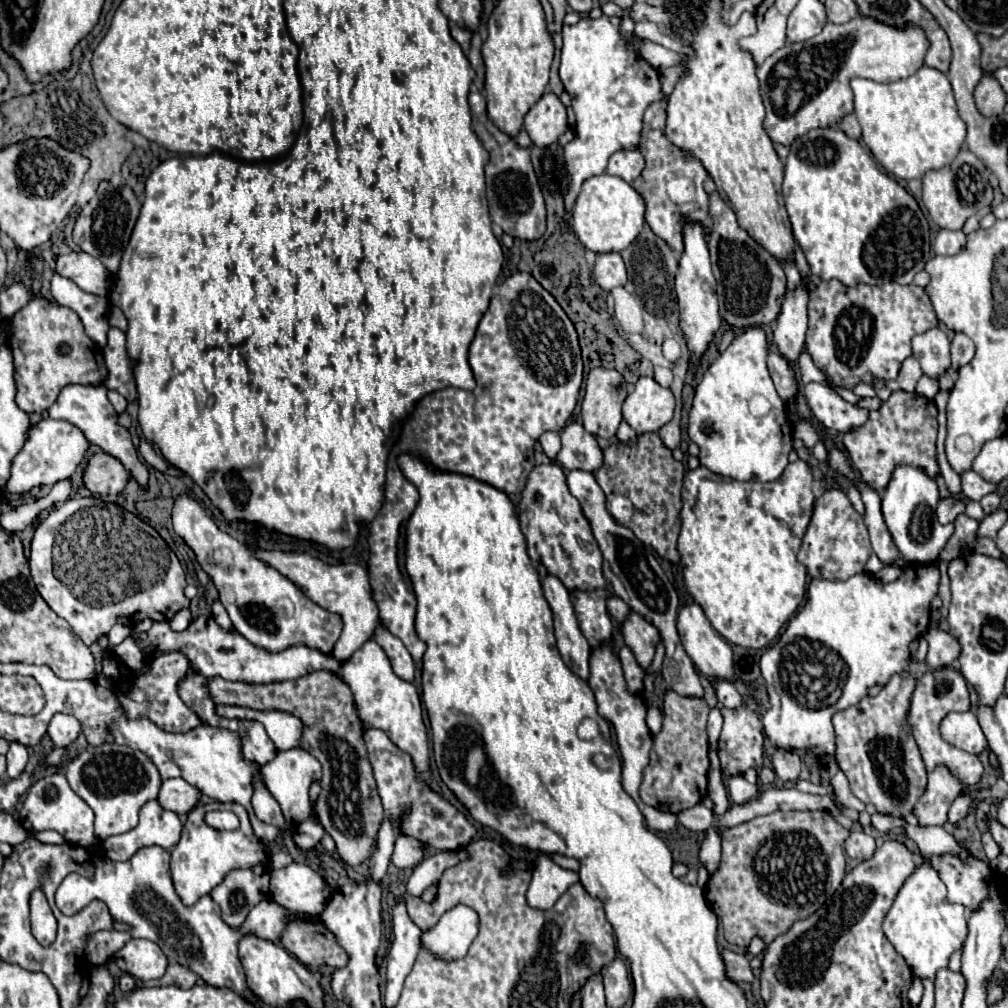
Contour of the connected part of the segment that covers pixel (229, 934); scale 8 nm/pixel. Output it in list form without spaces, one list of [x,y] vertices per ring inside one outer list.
[[[160,846],[140,848],[130,860],[114,862],[108,858],[98,858],[96,874],[92,880],[76,872],[68,874],[56,890],[56,906],[62,914],[76,914],[80,912],[90,900],[98,898],[106,902],[112,920],[124,922],[130,926],[126,932],[118,930],[102,930],[90,936],[86,946],[86,960],[90,964],[106,964],[130,938],[146,938],[156,942],[166,956],[176,960],[178,964],[196,972],[206,984],[216,988],[232,988],[240,996],[250,1002],[256,1002],[250,994],[244,978],[244,970],[238,958],[238,940],[240,936],[252,932],[266,940],[278,940],[286,924],[294,918],[306,918],[306,914],[290,912],[278,906],[272,900],[262,900],[252,908],[240,928],[228,928],[220,916],[220,906],[210,898],[202,896],[194,906],[184,906],[180,896],[172,886],[170,878],[170,852]]]

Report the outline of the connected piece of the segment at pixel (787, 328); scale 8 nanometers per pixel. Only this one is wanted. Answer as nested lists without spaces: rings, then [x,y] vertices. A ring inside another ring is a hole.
[[[800,284],[794,292],[786,294],[782,312],[774,324],[774,342],[780,354],[794,366],[804,346],[804,336],[808,328],[808,290]]]

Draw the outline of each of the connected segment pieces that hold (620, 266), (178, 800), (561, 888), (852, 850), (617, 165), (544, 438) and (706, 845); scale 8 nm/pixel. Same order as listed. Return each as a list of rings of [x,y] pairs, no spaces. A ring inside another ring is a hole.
[[[608,252],[608,254],[596,254],[596,264],[594,264],[594,280],[602,290],[612,290],[616,286],[626,284],[626,268],[622,262],[622,256],[618,252]]]
[[[170,778],[170,780],[164,780],[158,800],[164,810],[172,810],[176,814],[188,814],[198,804],[200,796],[202,792],[196,786],[188,784],[186,780]]]
[[[538,854],[532,868],[532,882],[528,888],[528,904],[532,908],[550,910],[556,900],[568,890],[568,886],[578,882],[578,874],[566,868],[560,868],[552,862],[548,854]]]
[[[850,832],[850,836],[844,842],[844,850],[850,858],[858,860],[868,860],[874,854],[874,838],[866,832]]]
[[[638,150],[616,152],[608,162],[608,174],[620,176],[626,182],[632,182],[644,170],[644,158]]]
[[[544,432],[544,434],[540,436],[540,444],[542,444],[542,448],[544,448],[544,454],[546,454],[550,460],[554,460],[556,454],[560,452],[560,436],[558,436],[558,432]]]
[[[720,826],[708,828],[706,838],[704,838],[702,846],[700,846],[698,864],[704,866],[710,876],[716,872],[716,868],[720,864]]]

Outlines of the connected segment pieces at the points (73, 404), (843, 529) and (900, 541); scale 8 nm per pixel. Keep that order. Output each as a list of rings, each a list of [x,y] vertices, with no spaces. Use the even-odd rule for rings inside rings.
[[[68,384],[60,390],[60,396],[56,398],[56,402],[50,406],[48,410],[48,416],[50,418],[58,418],[58,420],[66,420],[66,422],[72,422],[74,426],[78,426],[86,438],[100,446],[104,452],[116,456],[128,470],[130,474],[140,482],[140,484],[146,484],[148,482],[148,470],[146,466],[138,460],[138,452],[132,444],[132,436],[128,432],[128,428],[120,426],[118,424],[118,414],[116,410],[112,408],[112,404],[108,402],[106,398],[106,388],[104,384],[96,384],[96,386],[82,386],[82,384]]]
[[[826,490],[814,506],[814,516],[806,530],[802,548],[798,552],[798,562],[806,566],[812,578],[824,580],[846,580],[858,572],[864,572],[864,564],[872,554],[868,530],[862,516],[850,504],[846,492]]]
[[[898,466],[894,470],[892,482],[888,490],[882,494],[882,514],[892,536],[894,546],[900,552],[900,558],[906,562],[934,562],[938,554],[946,546],[948,538],[954,532],[952,524],[940,524],[936,520],[936,504],[938,504],[938,486],[932,478],[928,478],[920,468]]]

